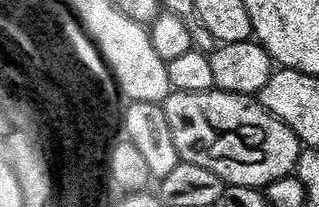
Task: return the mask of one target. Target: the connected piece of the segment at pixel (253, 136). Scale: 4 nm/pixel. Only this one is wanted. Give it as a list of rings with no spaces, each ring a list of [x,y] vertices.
[[[218,89],[198,92],[197,94],[194,92],[173,92],[168,95],[162,105],[166,114],[166,124],[170,126],[170,136],[174,136],[174,148],[178,148],[178,156],[181,162],[198,164],[198,168],[206,168],[206,172],[214,172],[214,176],[218,176],[227,185],[263,188],[274,180],[282,180],[289,177],[300,165],[302,143],[294,136],[294,132],[290,132],[290,128],[286,128],[286,124],[282,124],[273,114],[269,114],[255,97],[247,98],[241,94],[227,94]]]

